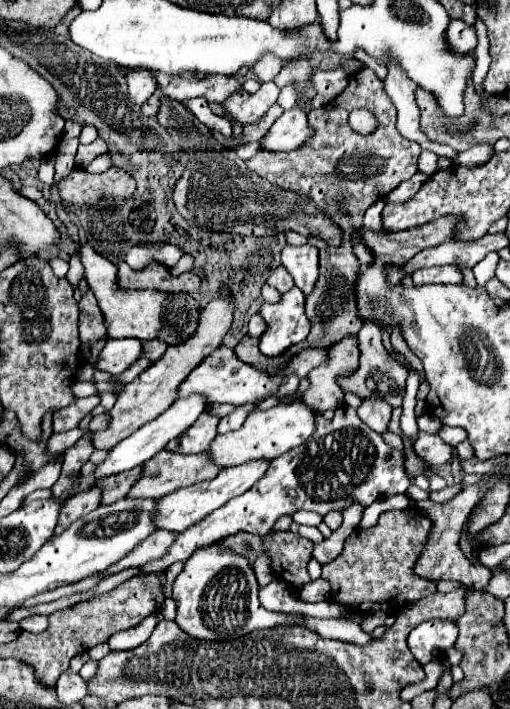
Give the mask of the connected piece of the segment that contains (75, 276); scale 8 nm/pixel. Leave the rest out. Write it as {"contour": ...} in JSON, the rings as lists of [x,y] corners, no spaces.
{"contour":[[[70,256],[70,270],[68,270],[68,276],[66,278],[68,278],[68,282],[70,282],[70,286],[74,290],[78,288],[82,276],[84,276],[84,268],[80,266],[80,260],[76,256]]]}

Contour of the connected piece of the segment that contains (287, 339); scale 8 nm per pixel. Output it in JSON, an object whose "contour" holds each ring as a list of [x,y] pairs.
{"contour":[[[298,286],[282,294],[280,302],[260,306],[266,320],[266,330],[260,340],[260,350],[266,356],[278,356],[288,346],[302,342],[310,332],[310,322],[304,314],[304,294]]]}

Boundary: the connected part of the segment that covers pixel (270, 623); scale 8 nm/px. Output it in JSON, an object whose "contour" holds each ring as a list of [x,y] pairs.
{"contour":[[[218,546],[200,548],[186,560],[184,570],[172,584],[172,598],[178,606],[176,624],[188,636],[198,640],[240,638],[254,630],[294,626],[308,618],[302,612],[268,612],[258,602],[258,582],[248,560],[240,554],[232,554],[230,550],[220,550]]]}

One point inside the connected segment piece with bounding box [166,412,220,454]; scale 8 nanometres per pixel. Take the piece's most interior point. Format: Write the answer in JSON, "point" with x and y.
{"point":[199,436]}

